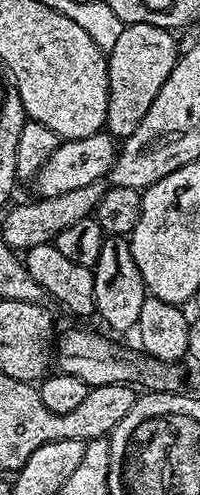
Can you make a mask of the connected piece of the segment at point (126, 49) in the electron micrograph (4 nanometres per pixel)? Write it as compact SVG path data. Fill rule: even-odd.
M127 24L116 38L116 42L109 45L106 69L108 70L108 82L110 93L108 94L108 106L106 107L105 131L115 138L125 138L140 126L140 118L148 114L148 106L156 102L156 94L160 94L160 86L168 82L168 74L172 74L174 64L180 55L180 47L174 41L173 31L158 28L154 24Z

